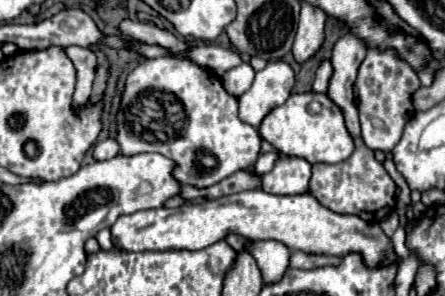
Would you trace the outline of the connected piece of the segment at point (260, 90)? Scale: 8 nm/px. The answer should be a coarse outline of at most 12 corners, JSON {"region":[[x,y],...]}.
{"region":[[282,60],[256,72],[238,98],[240,120],[258,128],[268,108],[284,104],[294,88]]}

